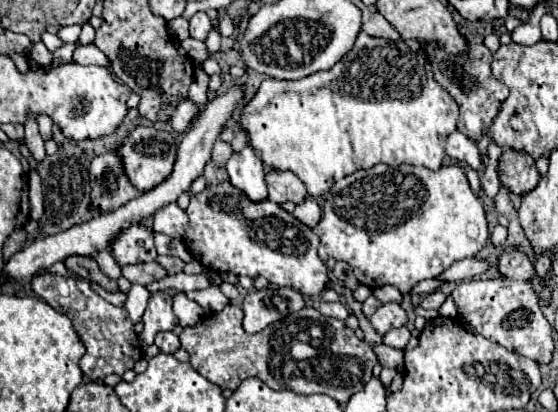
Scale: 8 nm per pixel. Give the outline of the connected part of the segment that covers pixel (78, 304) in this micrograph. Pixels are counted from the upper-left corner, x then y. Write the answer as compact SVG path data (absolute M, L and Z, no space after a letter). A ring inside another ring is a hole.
M40 270L32 278L32 290L42 300L46 300L56 312L66 314L72 320L76 332L80 334L86 346L86 354L80 360L80 368L90 380L102 380L108 374L124 374L124 370L134 368L134 364L142 358L142 346L138 334L134 332L134 324L128 318L126 308L112 306L110 302L106 302L98 292L92 290L88 280L72 274L56 276L50 274L48 270ZM132 332L134 332L134 352L132 352Z

